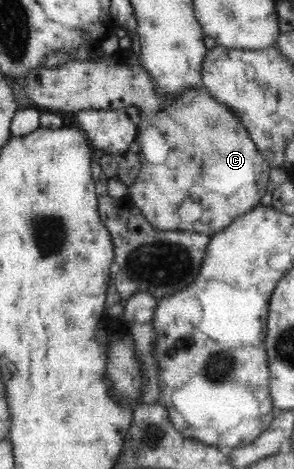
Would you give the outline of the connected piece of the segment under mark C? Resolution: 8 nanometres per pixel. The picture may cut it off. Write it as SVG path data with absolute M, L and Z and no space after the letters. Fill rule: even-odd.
M125 51L125 53L123 53L123 59L121 60L115 58L114 56L106 55L100 60L85 60L82 58L79 59L78 57L74 60L65 62L64 65L51 68L41 64L39 67L31 68L20 83L24 85L24 94L26 97L32 101L34 107L38 107L39 109L43 108L43 110L61 110L66 112L81 112L86 110L115 111L129 106L135 106L139 109L139 113L141 114L141 123L139 123L139 125L156 126L156 128L161 131L163 134L163 139L165 139L170 149L168 158L162 164L151 164L149 161L145 161L143 156L141 156L142 166L139 175L137 176L137 179L130 186L128 186L127 194L127 197L129 197L136 207L142 211L142 214L154 228L160 229L161 231L189 230L190 232L201 232L201 234L211 236L214 233L220 232L226 225L229 225L230 221L237 219L237 217L241 214L247 213L250 209L253 209L253 207L260 203L261 198L265 195L266 185L268 184L270 178L269 171L271 167L263 157L263 154L257 149L257 144L249 135L247 128L239 122L239 119L228 109L228 107L225 104L218 102L209 92L205 92L205 90L201 88L187 88L186 90L183 90L178 97L177 94L163 94L161 92L157 92L155 81L153 81L153 78L149 76L149 72L141 66L141 60L139 60L139 57L137 57L133 51ZM187 197L192 197L193 200L201 204L203 209L201 219L191 224L181 221L181 218L179 218L179 213L177 212L178 207L181 203L183 203L184 199L187 199Z

